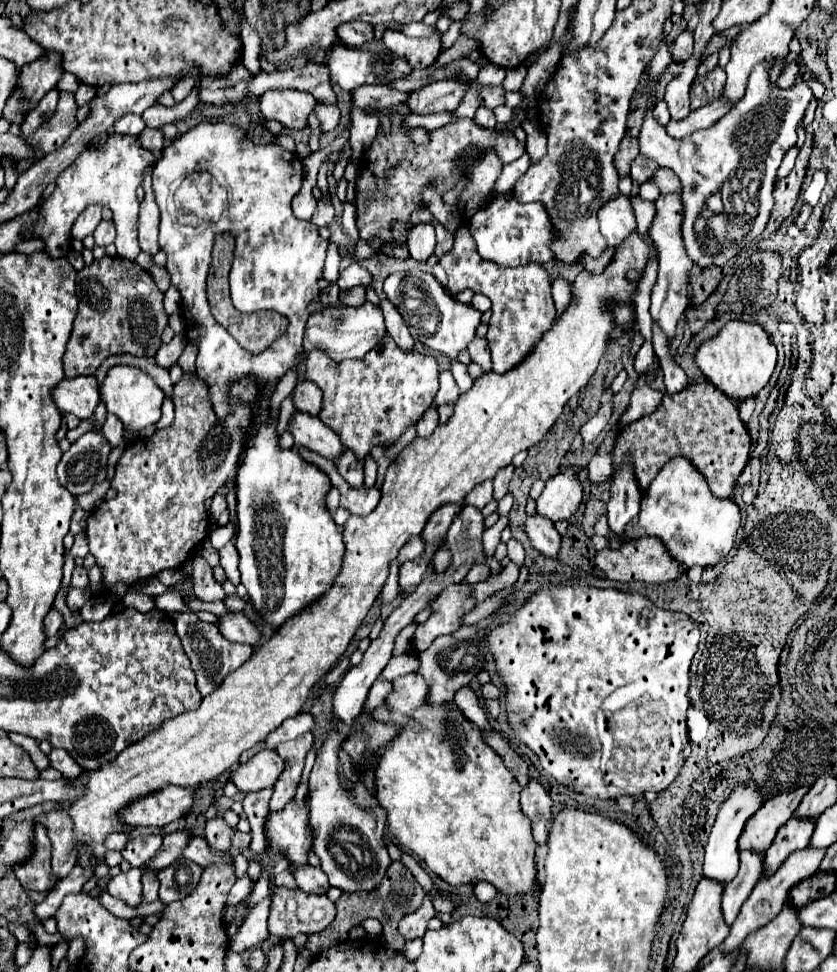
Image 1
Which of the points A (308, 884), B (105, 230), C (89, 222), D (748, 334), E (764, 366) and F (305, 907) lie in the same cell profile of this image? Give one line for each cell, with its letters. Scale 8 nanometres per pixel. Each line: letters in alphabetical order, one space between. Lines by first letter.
A
B
C
D E
F

